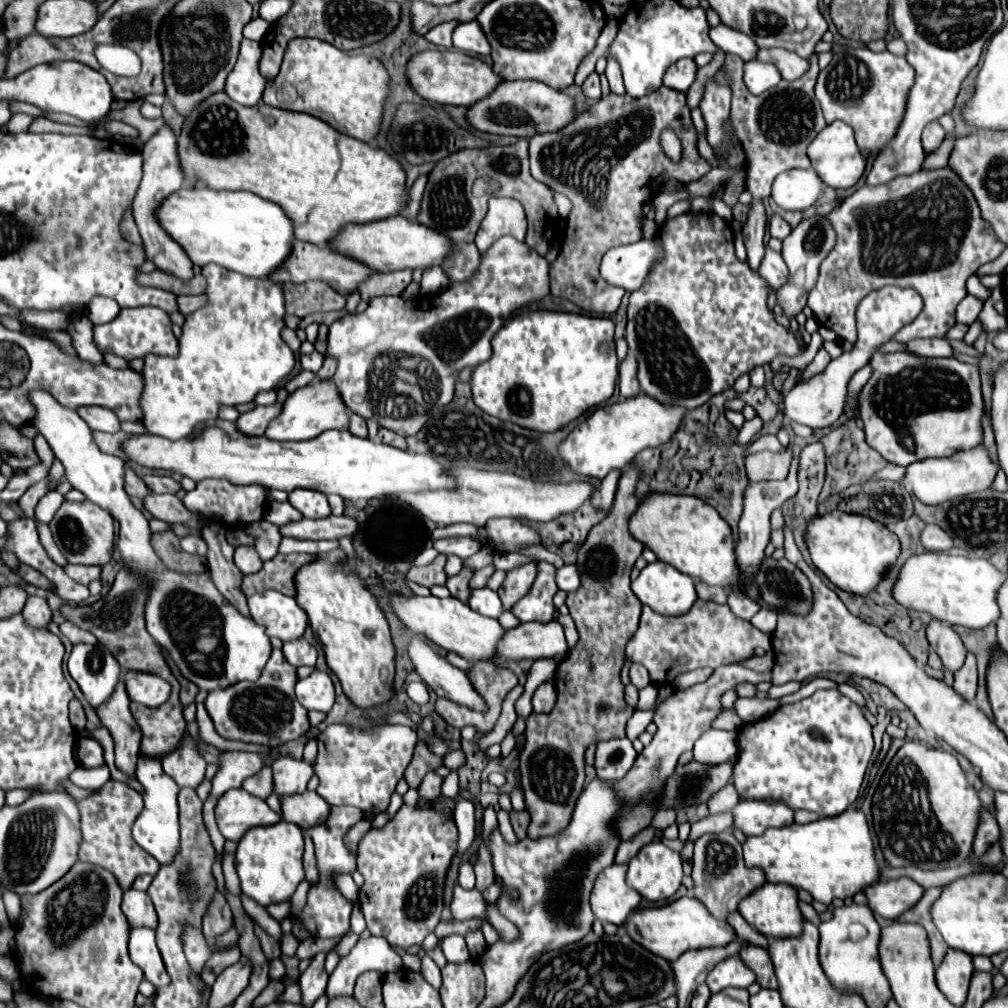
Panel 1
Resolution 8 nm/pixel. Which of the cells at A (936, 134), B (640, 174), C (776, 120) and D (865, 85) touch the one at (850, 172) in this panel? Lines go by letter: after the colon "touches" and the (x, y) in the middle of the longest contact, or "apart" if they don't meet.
A: apart
B: apart
C: touches (811, 142)
D: touches (853, 134)

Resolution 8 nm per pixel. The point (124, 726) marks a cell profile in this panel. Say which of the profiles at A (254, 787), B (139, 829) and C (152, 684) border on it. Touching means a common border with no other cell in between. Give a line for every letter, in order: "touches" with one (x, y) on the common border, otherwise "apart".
A: apart
B: touches (135, 767)
C: touches (126, 690)

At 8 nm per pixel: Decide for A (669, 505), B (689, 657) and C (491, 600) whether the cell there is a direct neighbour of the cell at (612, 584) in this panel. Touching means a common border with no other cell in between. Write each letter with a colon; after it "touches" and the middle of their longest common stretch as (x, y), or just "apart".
A: touches (628, 525)
B: touches (633, 633)
C: apart

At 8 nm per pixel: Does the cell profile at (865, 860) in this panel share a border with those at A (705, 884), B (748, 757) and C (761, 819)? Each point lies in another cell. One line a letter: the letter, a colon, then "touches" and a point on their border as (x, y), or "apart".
A: touches (752, 867)
B: touches (836, 814)
C: touches (770, 827)

